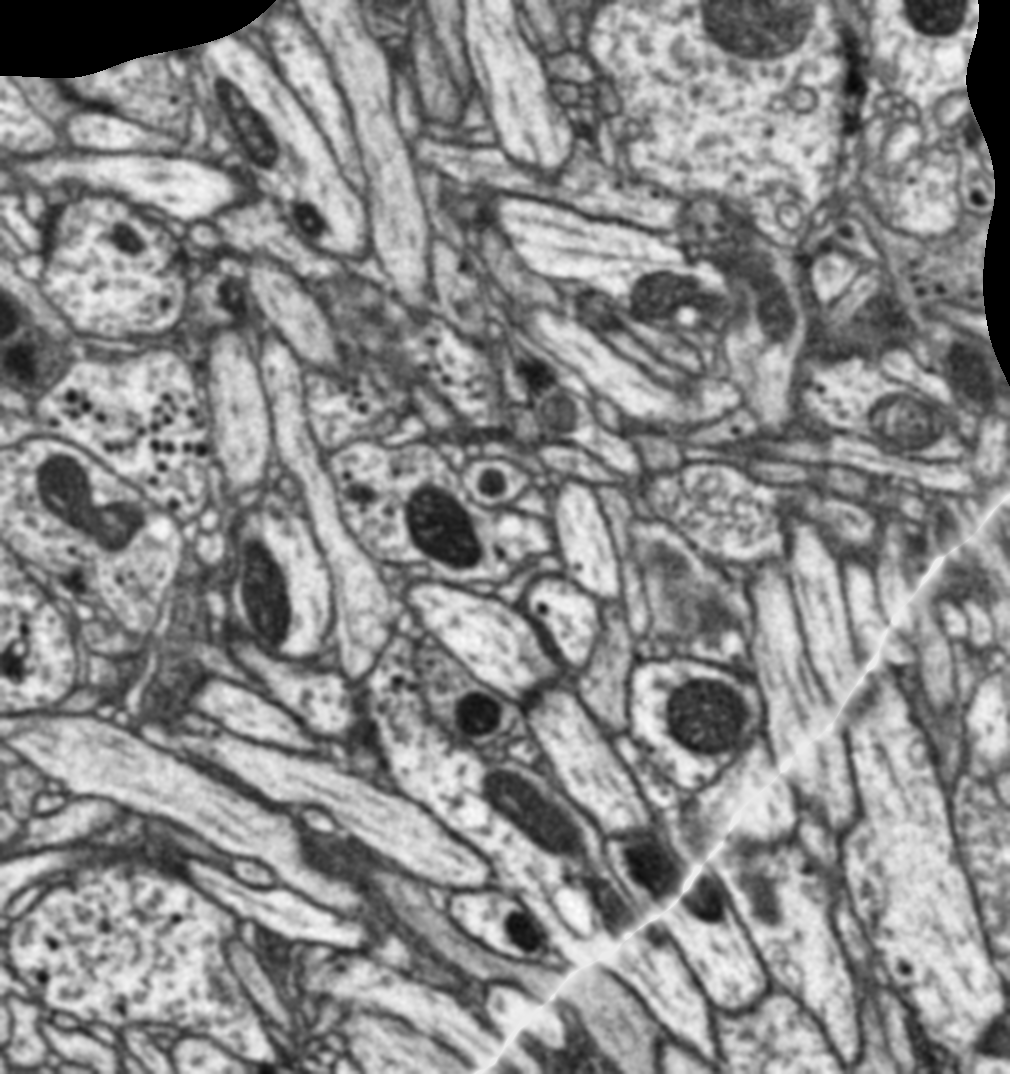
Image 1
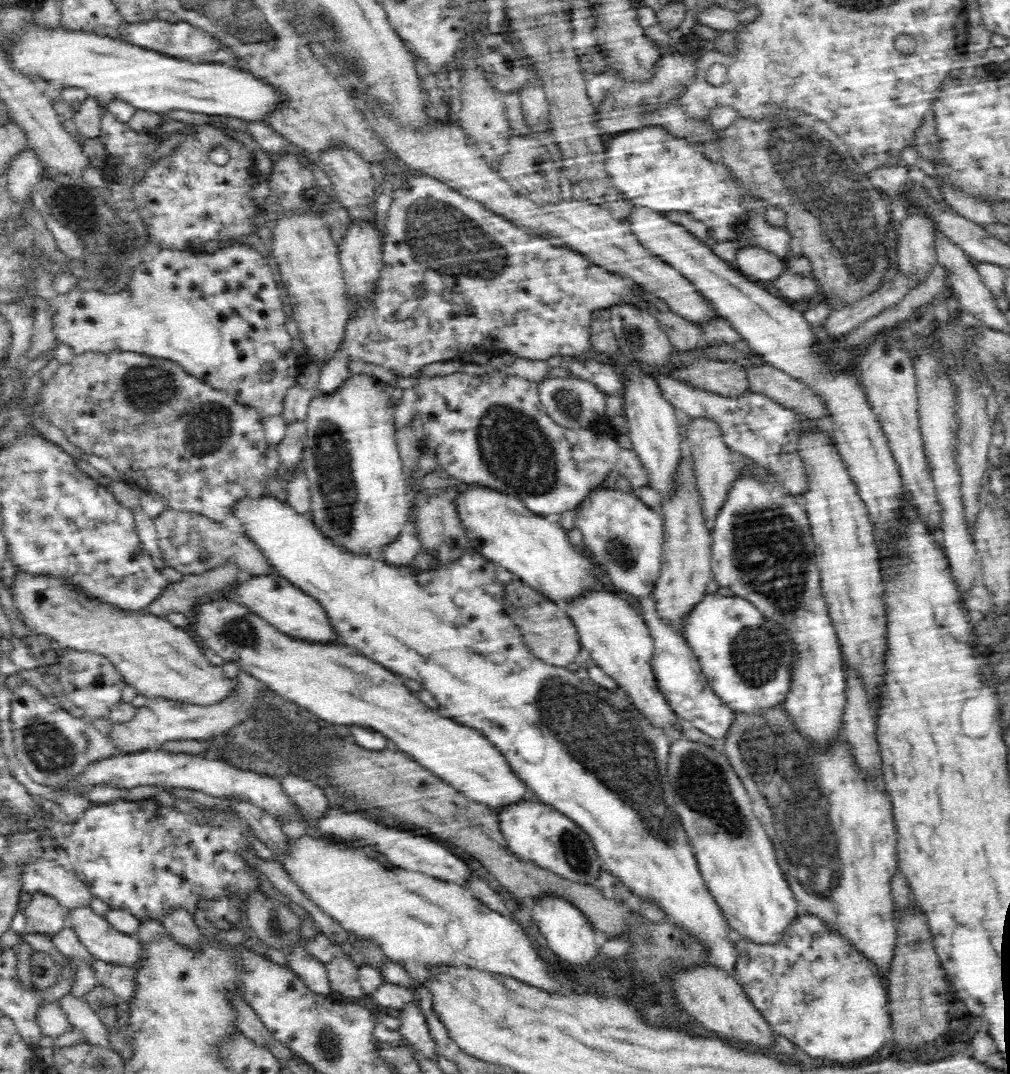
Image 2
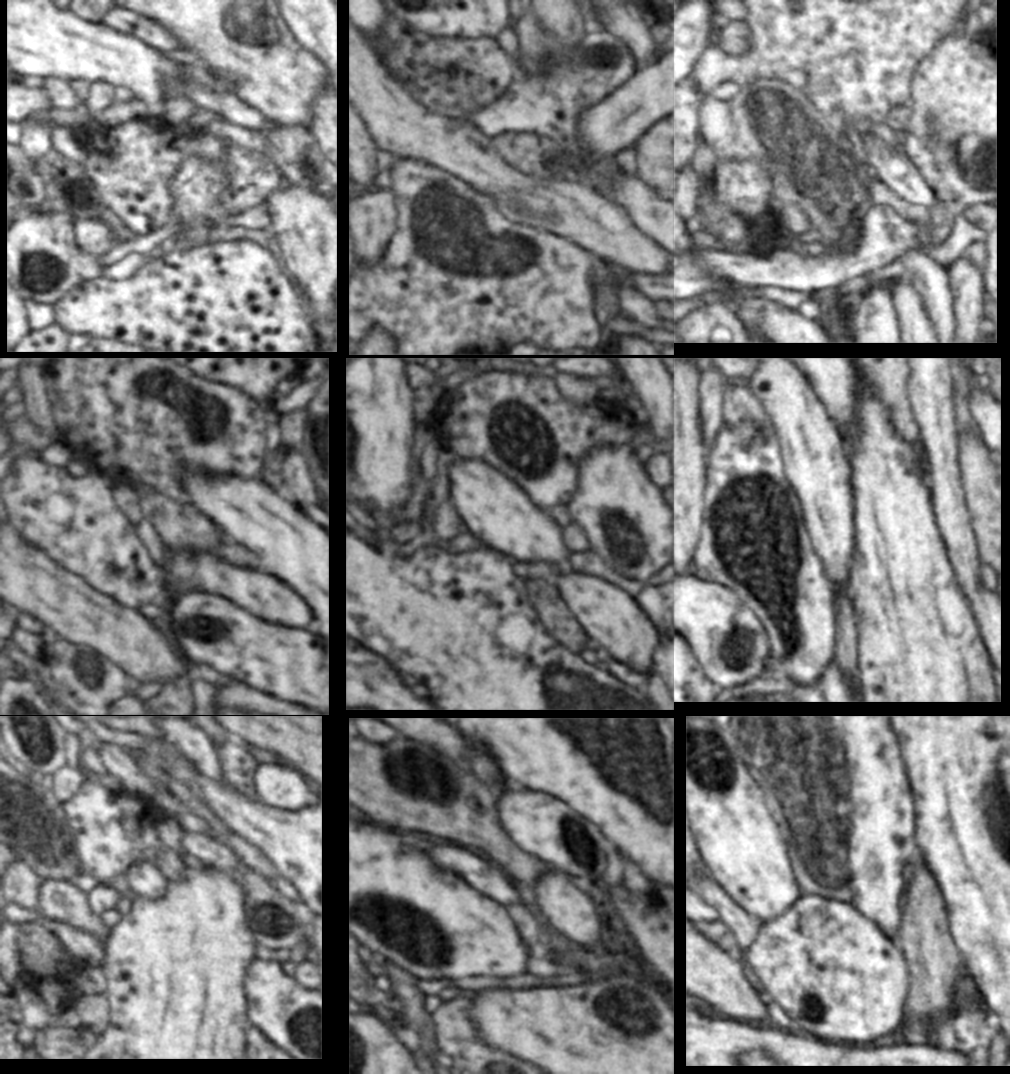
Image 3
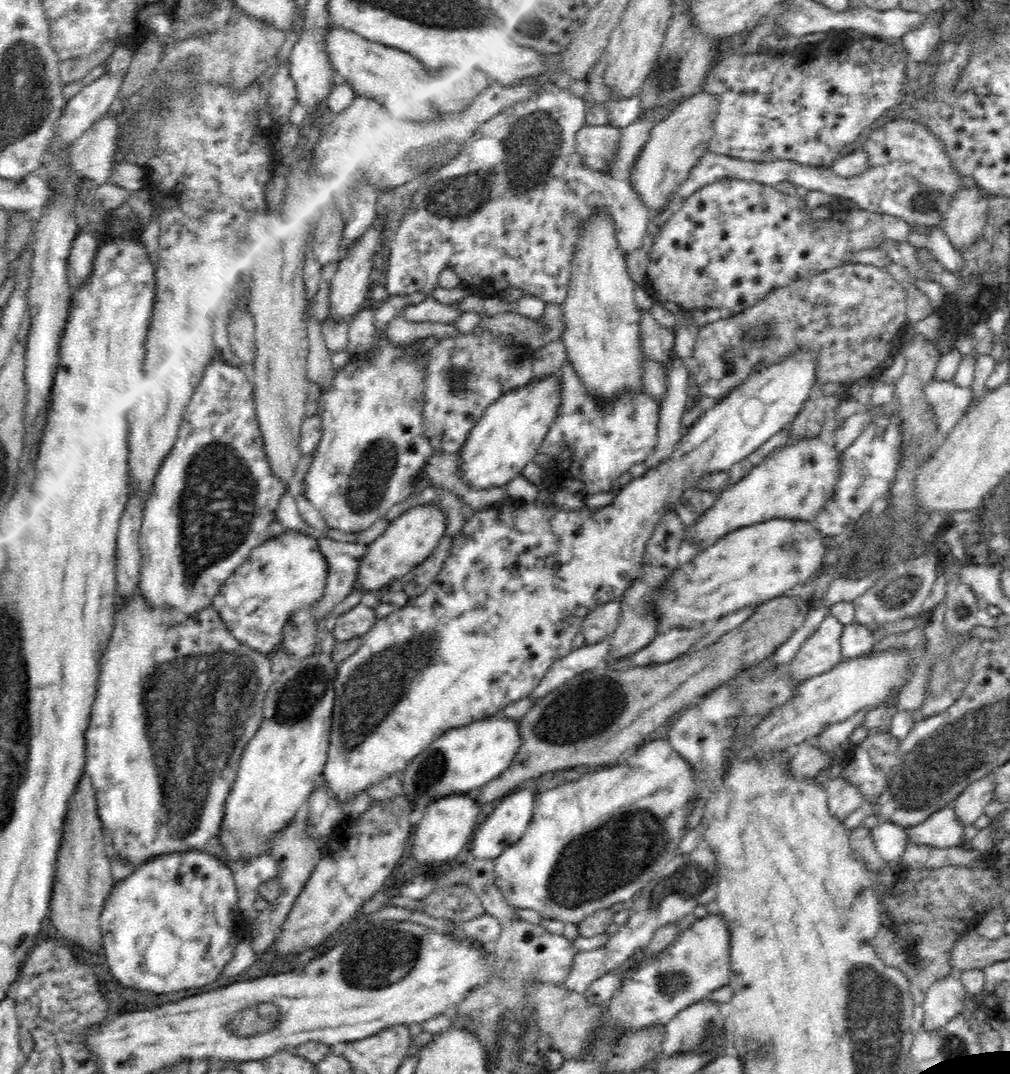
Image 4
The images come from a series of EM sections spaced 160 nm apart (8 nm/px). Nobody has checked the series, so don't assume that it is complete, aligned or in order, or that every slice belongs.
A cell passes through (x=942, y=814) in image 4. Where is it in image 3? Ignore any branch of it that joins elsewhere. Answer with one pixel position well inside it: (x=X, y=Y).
(x=61, y=900)

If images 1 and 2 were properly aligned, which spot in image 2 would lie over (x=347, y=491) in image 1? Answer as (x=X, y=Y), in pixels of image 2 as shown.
(x=425, y=412)

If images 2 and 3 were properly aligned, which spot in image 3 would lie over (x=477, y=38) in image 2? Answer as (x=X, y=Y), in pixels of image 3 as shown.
(x=489, y=35)

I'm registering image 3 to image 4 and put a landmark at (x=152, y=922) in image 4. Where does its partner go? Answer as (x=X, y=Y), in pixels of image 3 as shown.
(x=858, y=957)

